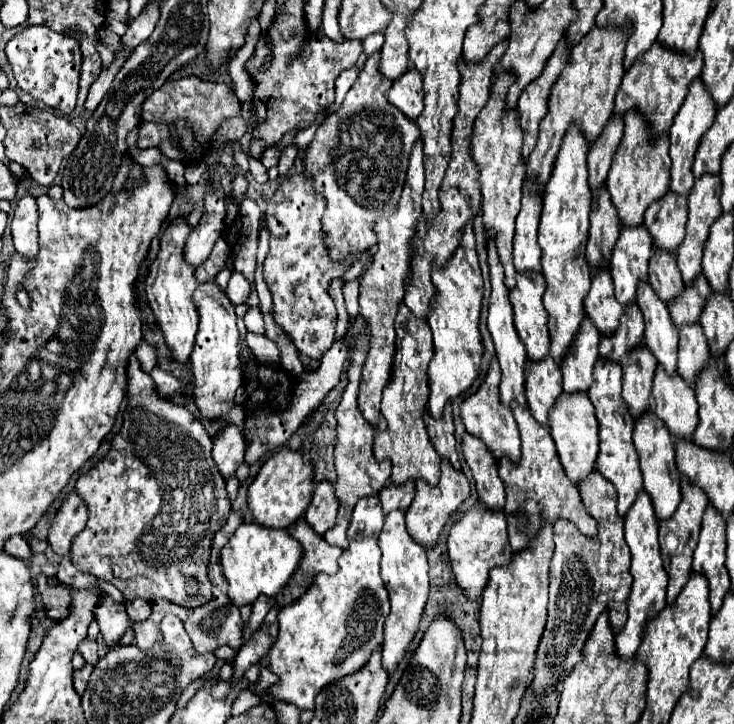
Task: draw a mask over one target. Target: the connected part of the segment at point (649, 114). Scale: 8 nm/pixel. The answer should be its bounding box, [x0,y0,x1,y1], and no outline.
[614,42,704,134]

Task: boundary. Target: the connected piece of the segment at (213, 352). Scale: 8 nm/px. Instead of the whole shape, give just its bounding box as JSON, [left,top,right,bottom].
[190,282,242,418]

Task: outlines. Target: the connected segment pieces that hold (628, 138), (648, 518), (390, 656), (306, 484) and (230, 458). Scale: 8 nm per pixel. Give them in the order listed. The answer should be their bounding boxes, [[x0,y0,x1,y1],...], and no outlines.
[[606,114,670,226],[616,490,668,660],[378,510,430,672],[248,448,314,530],[212,424,246,478]]

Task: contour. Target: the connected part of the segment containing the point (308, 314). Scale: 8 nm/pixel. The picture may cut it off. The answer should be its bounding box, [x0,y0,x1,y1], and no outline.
[264,174,346,360]

